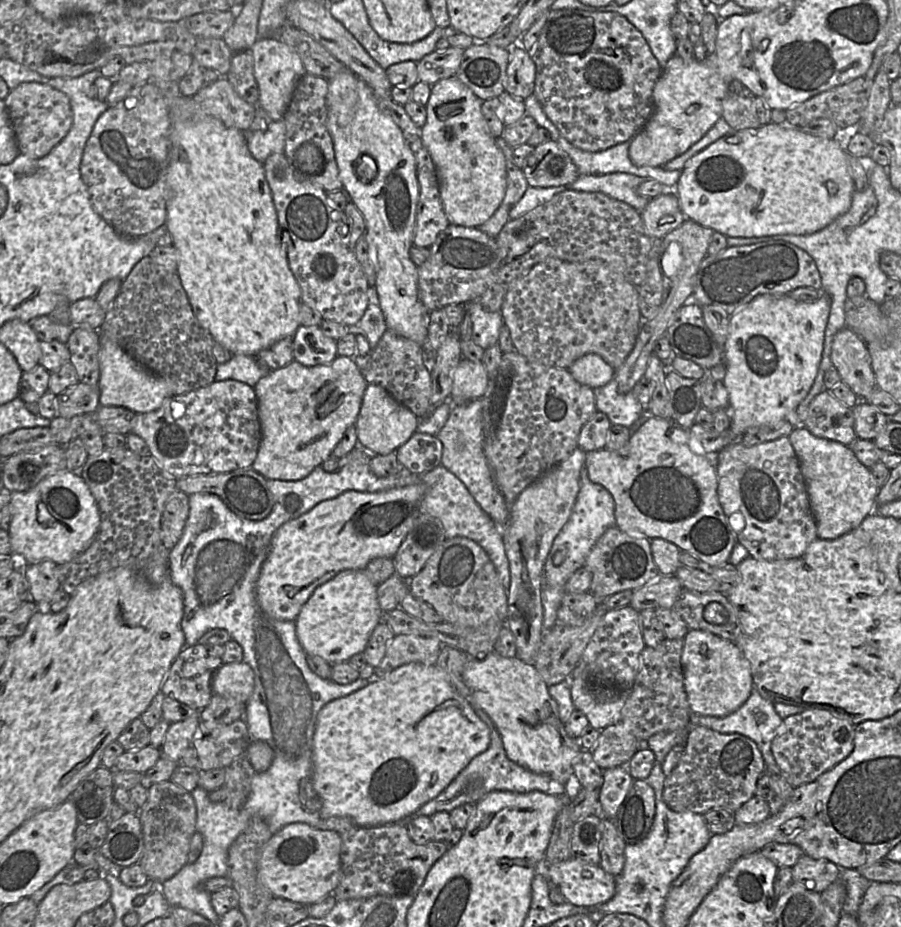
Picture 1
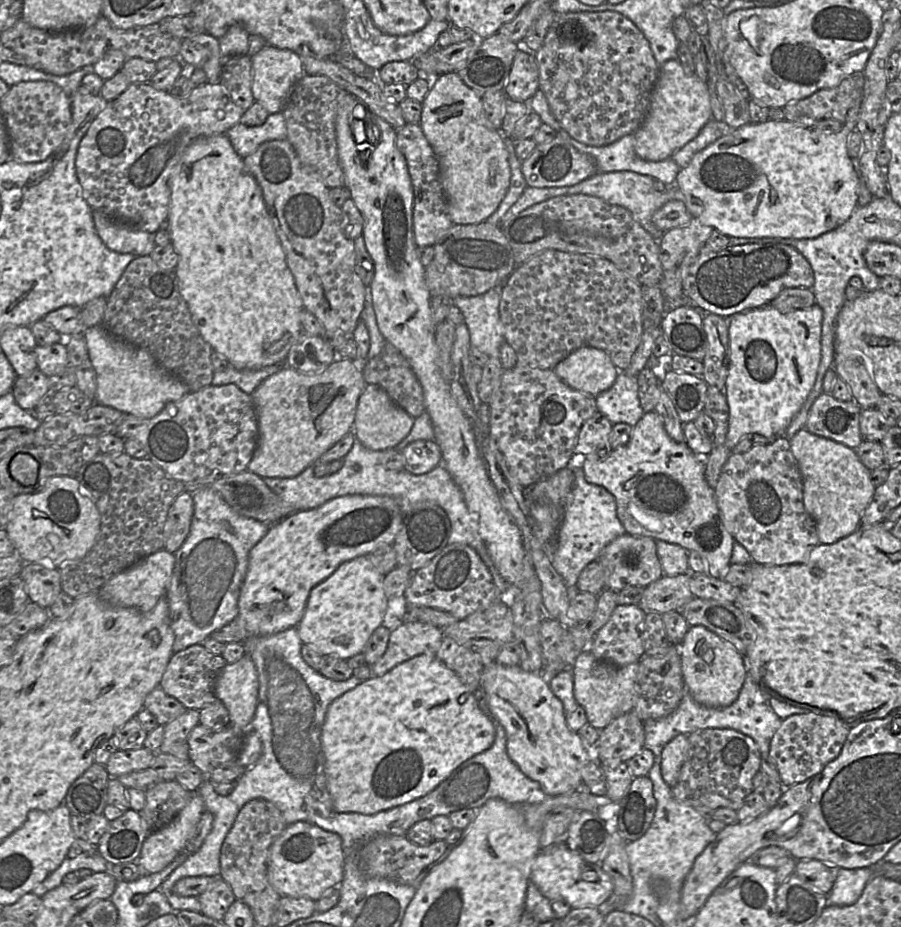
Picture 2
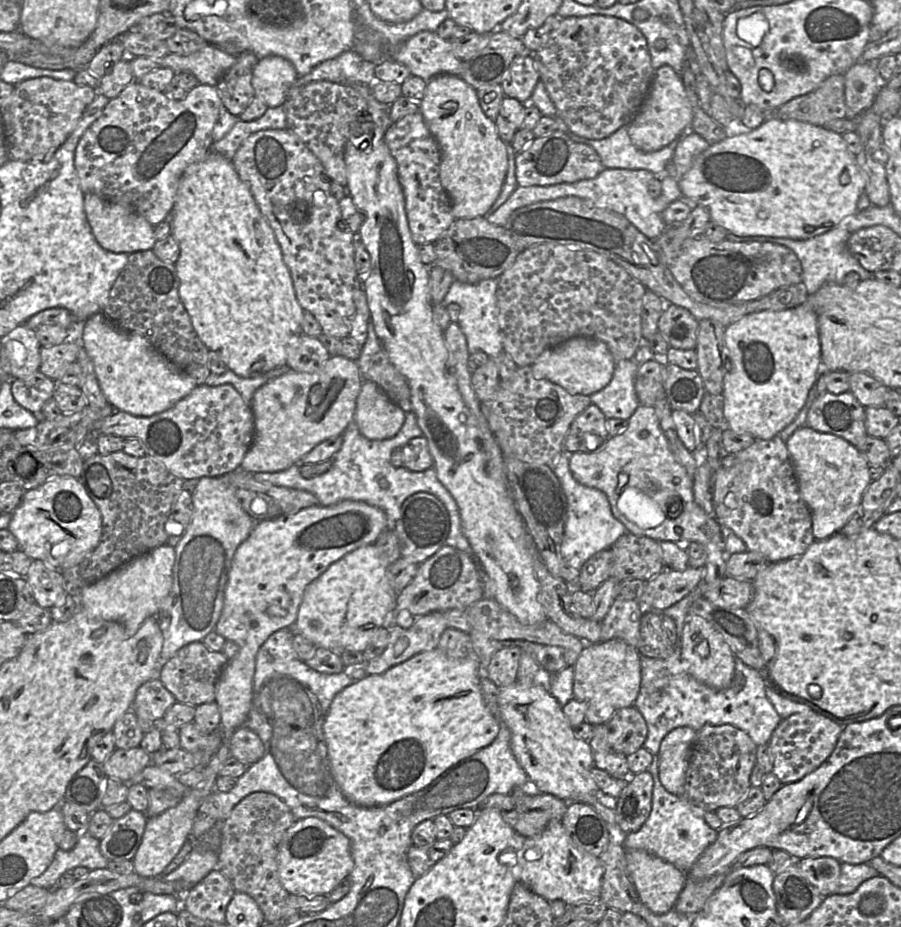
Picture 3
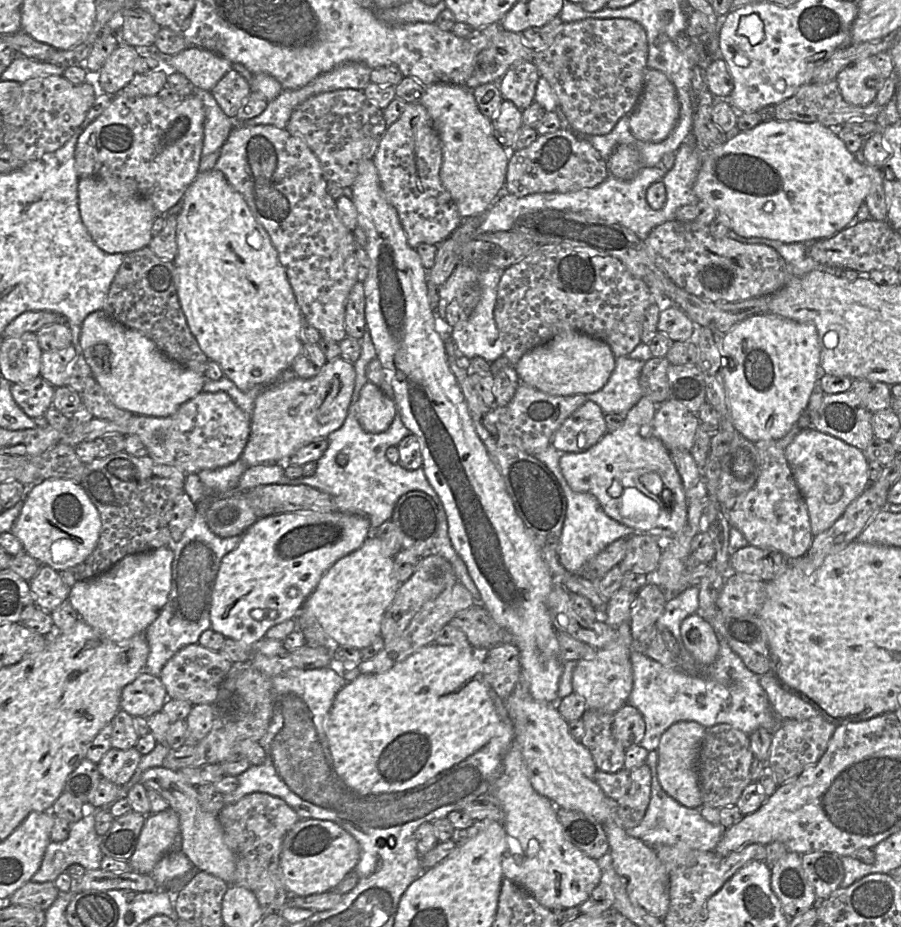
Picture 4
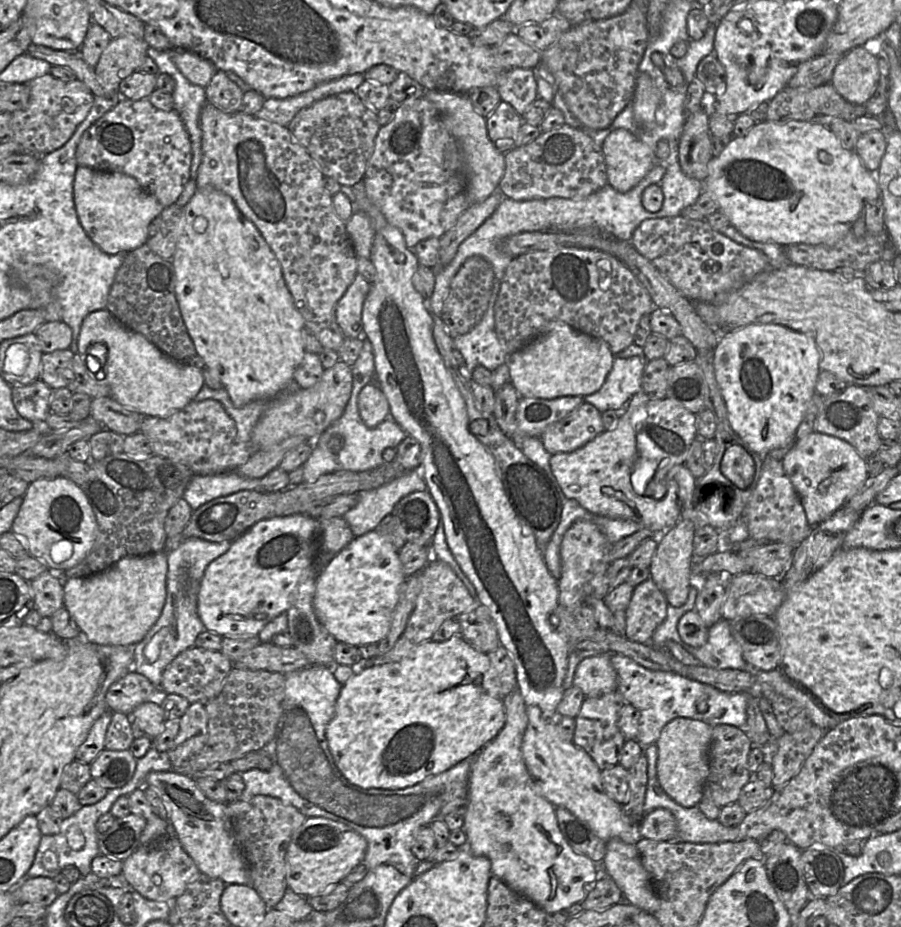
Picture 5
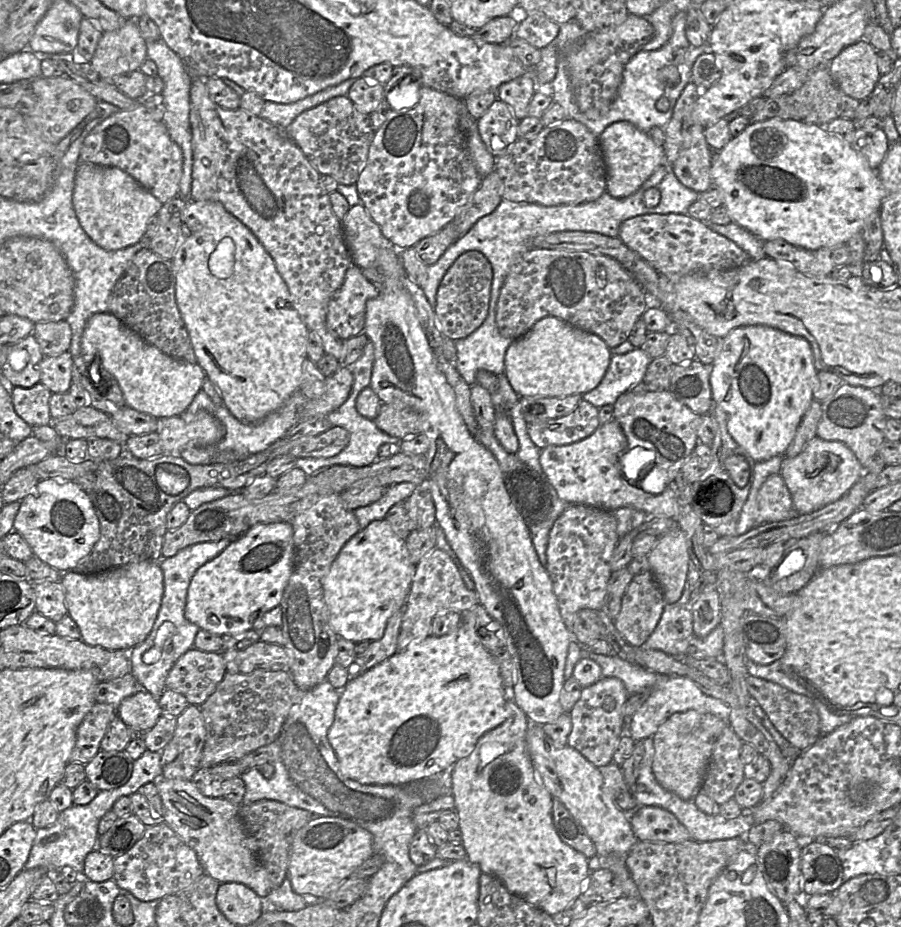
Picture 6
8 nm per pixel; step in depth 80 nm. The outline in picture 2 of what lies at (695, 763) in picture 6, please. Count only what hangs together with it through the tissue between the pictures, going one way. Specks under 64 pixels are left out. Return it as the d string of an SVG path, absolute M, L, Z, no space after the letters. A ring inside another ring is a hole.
M680 734L668 742L661 755L661 775L669 787L674 787L689 749L688 735Z

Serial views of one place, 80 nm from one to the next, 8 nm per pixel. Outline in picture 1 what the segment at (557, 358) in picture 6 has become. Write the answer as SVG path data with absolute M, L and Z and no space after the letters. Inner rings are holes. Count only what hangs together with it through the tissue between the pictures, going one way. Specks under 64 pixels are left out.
M589 353L573 362L568 371L578 383L595 389L609 383L616 369L599 355Z

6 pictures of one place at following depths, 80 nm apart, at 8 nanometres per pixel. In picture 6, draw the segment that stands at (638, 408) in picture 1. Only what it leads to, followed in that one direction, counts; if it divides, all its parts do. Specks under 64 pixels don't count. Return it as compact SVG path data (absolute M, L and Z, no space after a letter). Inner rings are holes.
M640 348L612 355L607 371L593 390L581 395L597 408L613 405L619 396L643 381L652 358Z

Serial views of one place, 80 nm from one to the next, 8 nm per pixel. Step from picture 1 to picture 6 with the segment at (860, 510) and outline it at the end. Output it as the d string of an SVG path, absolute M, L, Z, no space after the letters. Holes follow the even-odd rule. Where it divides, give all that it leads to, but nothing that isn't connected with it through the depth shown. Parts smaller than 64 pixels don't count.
M812 439L794 458L784 458L780 475L792 496L800 515L813 513L842 498L860 479L864 466L853 451L839 441Z

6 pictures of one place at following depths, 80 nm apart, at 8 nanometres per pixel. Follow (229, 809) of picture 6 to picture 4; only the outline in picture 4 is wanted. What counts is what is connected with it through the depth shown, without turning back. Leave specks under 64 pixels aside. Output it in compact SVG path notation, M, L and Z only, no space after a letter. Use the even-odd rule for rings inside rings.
M153 767L146 770L141 775L139 783L143 784L146 789L158 792L167 800L170 809L178 814L182 837L181 851L189 858L194 868L216 876L229 885L235 885L234 856L224 841L218 815L213 815L202 808L197 787L186 782L180 772L164 767Z

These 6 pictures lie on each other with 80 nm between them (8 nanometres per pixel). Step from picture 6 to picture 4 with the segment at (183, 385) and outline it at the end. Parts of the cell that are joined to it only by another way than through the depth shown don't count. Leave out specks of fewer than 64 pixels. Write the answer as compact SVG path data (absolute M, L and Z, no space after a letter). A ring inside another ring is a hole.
M104 310L94 311L85 318L80 345L95 380L109 399L118 408L135 415L172 416L184 403L200 394L206 382L205 376L170 359L142 332L117 322ZM98 344L106 344L109 349L103 367L96 364L92 354Z

